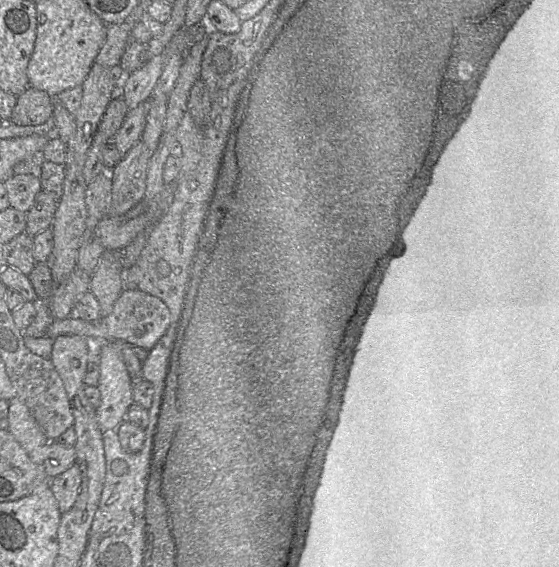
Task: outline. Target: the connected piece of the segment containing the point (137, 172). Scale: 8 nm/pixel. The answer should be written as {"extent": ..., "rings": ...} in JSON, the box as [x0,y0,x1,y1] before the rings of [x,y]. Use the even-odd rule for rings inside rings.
{"extent":[106,141,151,217],"rings":[[[139,141],[109,172],[111,193],[106,217],[124,215],[144,199],[150,158],[151,153]]]}

